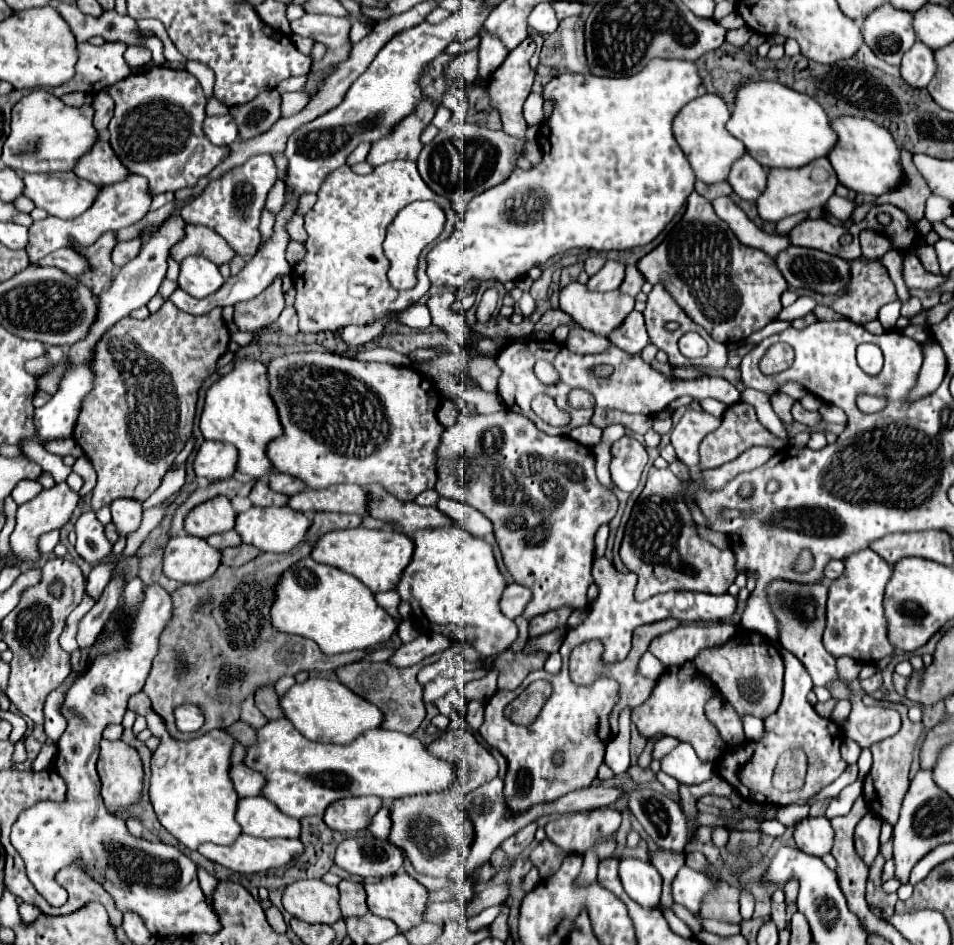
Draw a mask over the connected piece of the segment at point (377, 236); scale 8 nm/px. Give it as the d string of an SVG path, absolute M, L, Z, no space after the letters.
M390 161L376 167L370 175L356 175L348 165L342 165L324 181L316 205L304 215L308 233L306 255L302 263L294 265L292 281L298 291L296 311L300 317L300 331L340 331L346 325L366 325L372 319L410 307L428 289L412 289L408 295L392 295L386 277L386 255L382 241L386 227L396 213L412 201L430 199L440 207L450 203L430 191L418 175L412 161Z

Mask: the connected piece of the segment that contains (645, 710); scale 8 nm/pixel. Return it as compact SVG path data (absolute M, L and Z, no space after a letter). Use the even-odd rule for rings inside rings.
M678 667L666 669L666 673L658 679L650 699L632 711L632 721L644 739L654 739L654 735L662 733L662 735L676 737L678 741L690 743L696 751L700 723L704 721L704 705L712 697L714 691L712 687L706 685L708 681L706 675L694 675L684 685L680 685L676 673L678 673Z

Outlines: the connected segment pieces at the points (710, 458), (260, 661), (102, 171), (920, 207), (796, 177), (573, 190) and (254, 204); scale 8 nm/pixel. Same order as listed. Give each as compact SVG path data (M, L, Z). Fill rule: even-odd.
M742 401L734 403L732 407L726 409L726 413L722 417L722 425L714 433L704 437L704 441L700 443L700 465L702 465L702 469L716 469L728 461L734 461L742 451L746 451L754 445L774 447L776 451L784 447L784 443L776 435L772 435L766 427L762 427L752 405L742 403Z
M326 513L312 515L310 531L306 539L288 553L262 553L242 567L220 565L218 571L206 579L206 583L182 585L172 597L172 619L160 635L160 651L152 663L152 671L146 679L144 693L152 701L152 709L164 719L168 733L174 739L196 737L192 733L180 733L174 723L174 707L182 703L198 703L204 709L206 725L200 729L208 733L212 729L226 729L240 719L240 701L246 695L256 693L258 687L276 683L282 675L296 675L298 671L336 671L342 665L362 661L370 651L352 651L340 655L326 655L322 649L304 637L282 635L270 625L270 605L274 599L274 585L280 575L296 561L310 555L314 543L328 531L350 529L360 525L360 515ZM212 597L212 603L198 607L200 599ZM174 657L186 665L182 673L174 675Z
M100 137L96 139L92 151L78 159L78 163L74 165L74 173L98 187L118 183L128 175L126 167L114 155L110 143L102 141Z
M906 149L900 151L900 165L902 165L904 179L898 185L898 189L890 191L886 195L880 195L866 205L872 207L872 205L880 205L880 203L892 203L898 209L902 209L906 215L910 215L910 219L914 219L914 223L918 223L924 215L924 203L930 197L930 189L924 183L922 175L916 171L910 151L906 151Z
M826 157L814 159L814 163L808 163L806 167L798 167L798 169L774 167L774 169L768 169L766 191L756 199L756 207L758 207L758 213L764 221L776 223L788 215L794 215L794 213L810 211L814 207L824 207L826 201L834 195L836 185L838 185L836 173Z
M654 59L638 75L620 77L620 79L596 77L590 73L588 75L564 73L564 75L554 77L550 83L544 85L544 91L542 91L544 101L552 101L552 105L554 105L550 117L538 129L538 145L542 149L542 161L538 165L532 165L530 169L514 169L510 173L510 179L506 179L506 183L500 183L498 187L492 187L490 191L484 191L482 195L470 199L464 218L455 224L452 235L448 239L436 243L426 255L426 263L428 263L426 273L428 273L430 283L436 287L462 287L470 281L488 281L488 279L496 279L498 283L518 281L518 279L524 279L532 267L540 267L554 255L560 255L568 249L594 249L594 251L618 249L618 251L622 251L622 249L632 249L636 245L650 243L670 223L670 219L680 211L680 207L684 205L684 201L688 199L688 195L694 189L696 177L690 171L690 165L672 135L672 119L690 99L700 97L704 93L706 93L706 89L700 81L696 65L690 61L676 61L676 59L672 59L672 61L670 59Z
M252 155L246 163L232 167L230 173L224 173L220 179L212 179L206 189L190 203L186 205L180 215L186 223L206 225L220 233L230 247L238 255L256 255L260 247L260 213L266 203L266 195L270 187L276 183L276 167L272 161L272 155Z

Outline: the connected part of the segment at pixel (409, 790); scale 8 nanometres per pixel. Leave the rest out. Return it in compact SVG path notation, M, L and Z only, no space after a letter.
M286 719L268 721L260 729L256 729L256 743L246 747L244 765L252 767L260 775L264 775L266 783L262 787L262 795L272 801L282 813L302 819L308 815L322 815L324 809L342 797L356 797L356 795L376 795L384 803L390 803L400 797L444 791L456 779L456 767L442 759L436 759L428 753L428 749L412 735L402 735L396 731L386 729L370 729L366 735L360 735L348 747L334 745L334 743L314 743L306 739L296 727Z

